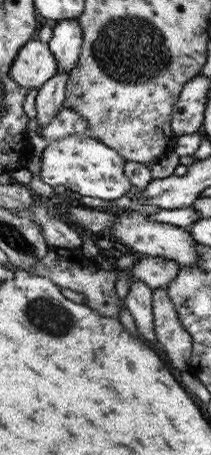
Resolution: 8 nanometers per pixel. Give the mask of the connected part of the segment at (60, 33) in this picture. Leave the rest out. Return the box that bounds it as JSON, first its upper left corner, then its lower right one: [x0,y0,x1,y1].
[49,18,83,74]

